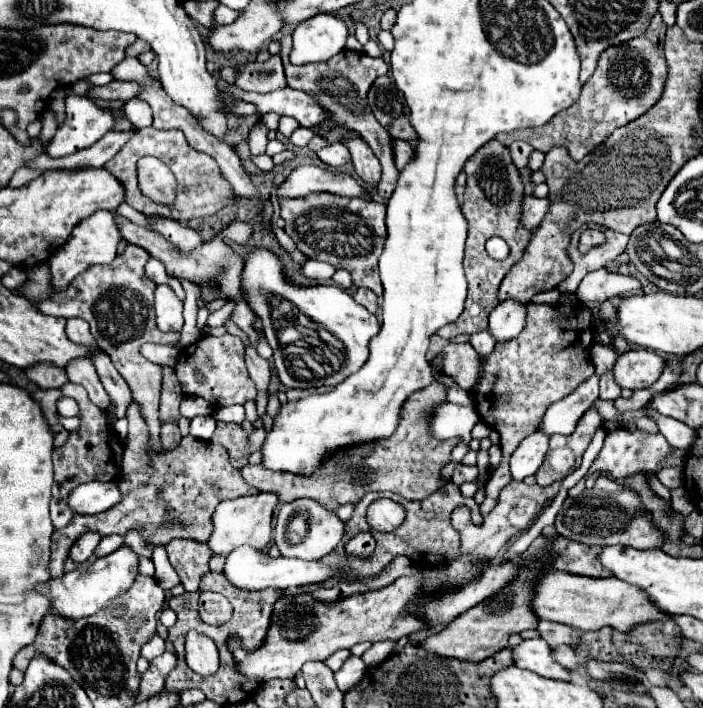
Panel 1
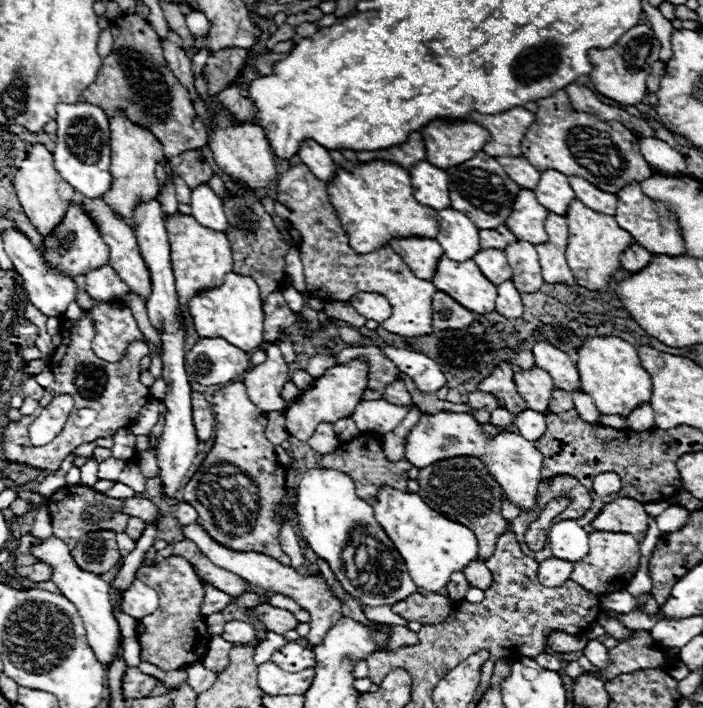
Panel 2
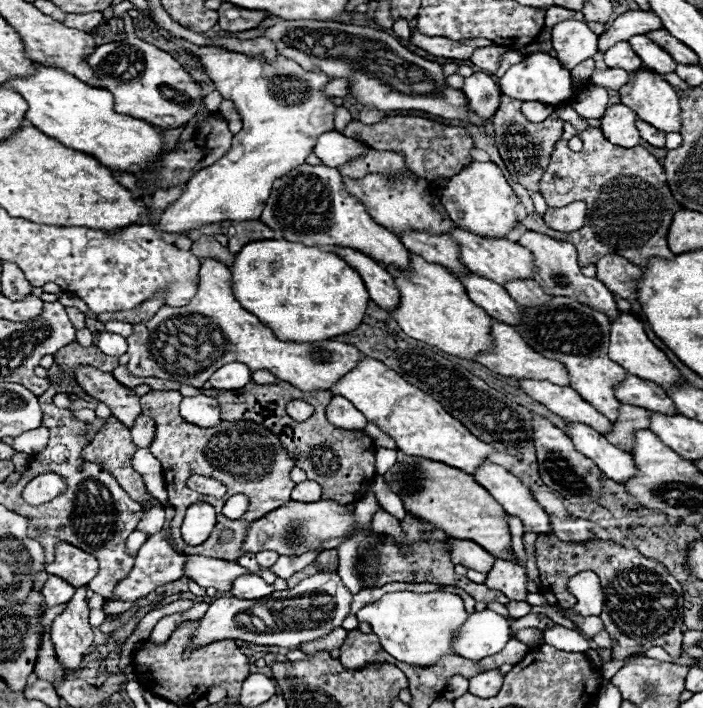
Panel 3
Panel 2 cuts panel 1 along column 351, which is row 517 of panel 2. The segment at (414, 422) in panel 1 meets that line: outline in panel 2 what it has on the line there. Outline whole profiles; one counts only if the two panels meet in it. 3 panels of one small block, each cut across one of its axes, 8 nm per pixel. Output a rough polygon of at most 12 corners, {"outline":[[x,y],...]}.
{"outline":[[460,456],[418,474],[418,496],[476,532],[480,558],[508,530],[484,464]]}

